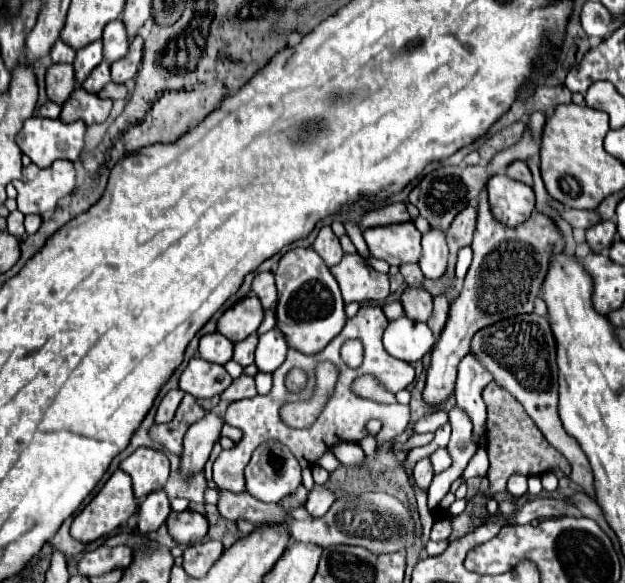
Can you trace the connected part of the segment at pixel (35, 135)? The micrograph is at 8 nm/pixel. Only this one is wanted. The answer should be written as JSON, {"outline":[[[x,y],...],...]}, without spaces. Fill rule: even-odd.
{"outline":[[[29,117],[17,133],[19,149],[39,167],[49,167],[55,159],[77,161],[85,143],[83,121],[63,123],[59,119]]]}

